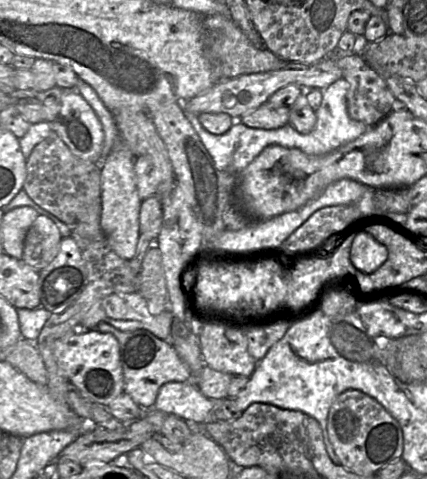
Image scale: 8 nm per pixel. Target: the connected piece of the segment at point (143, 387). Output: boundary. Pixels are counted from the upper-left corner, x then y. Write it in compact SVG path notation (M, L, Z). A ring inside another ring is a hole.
M100 323L94 330L114 335L120 347L120 361L123 370L124 387L127 393L143 408L152 408L160 387L168 382L191 380L191 371L175 348L146 329L122 331L107 323Z

